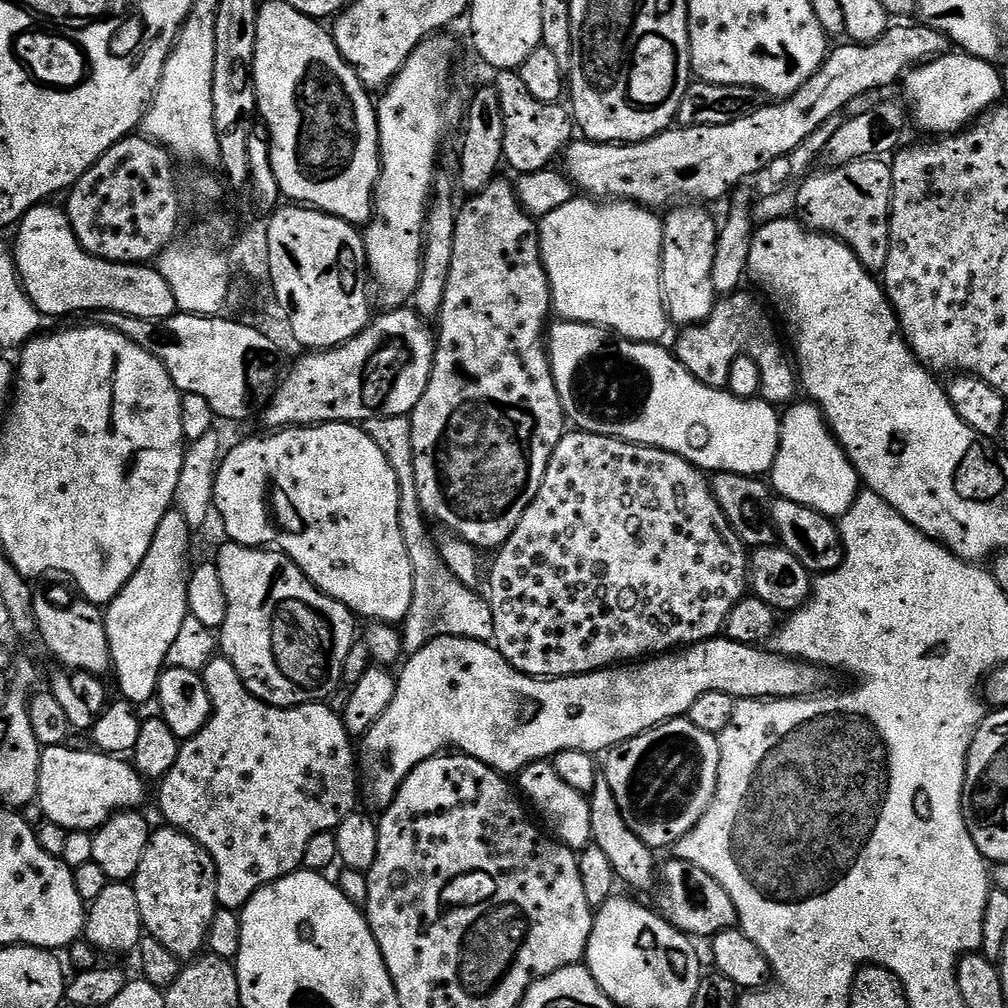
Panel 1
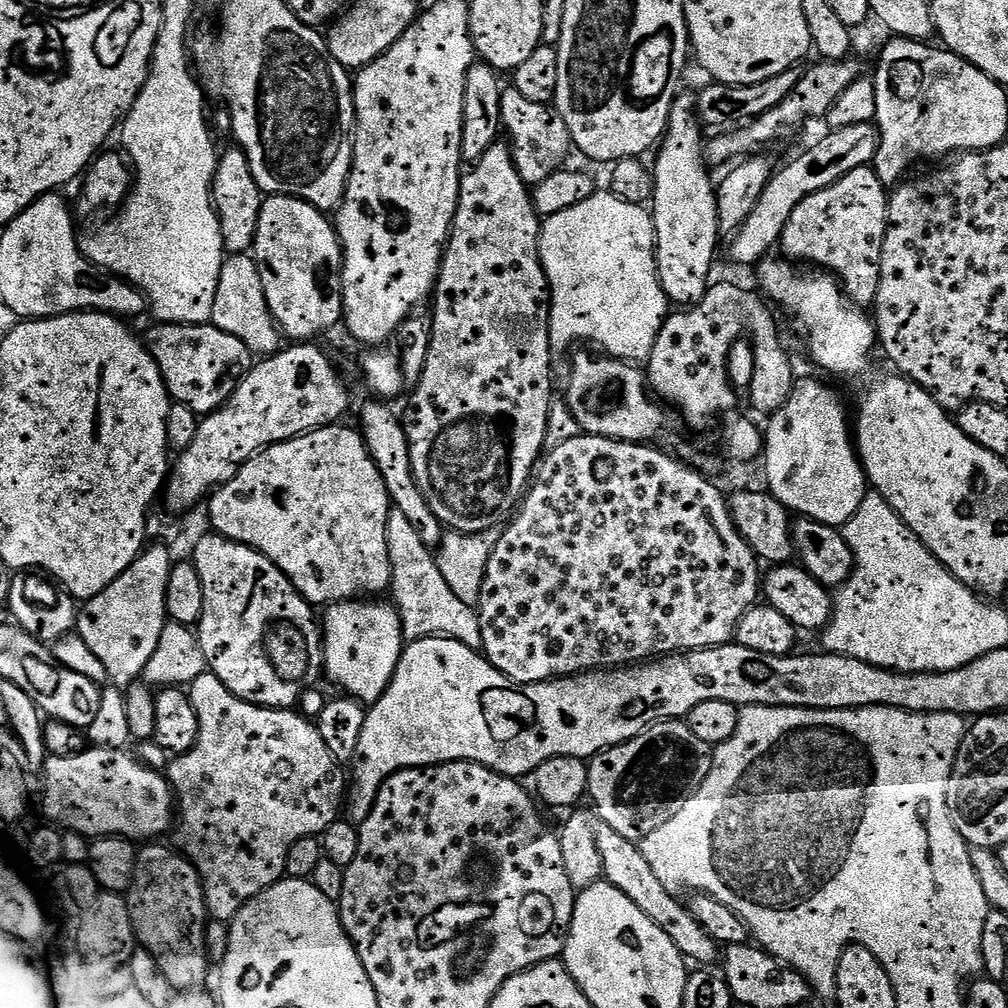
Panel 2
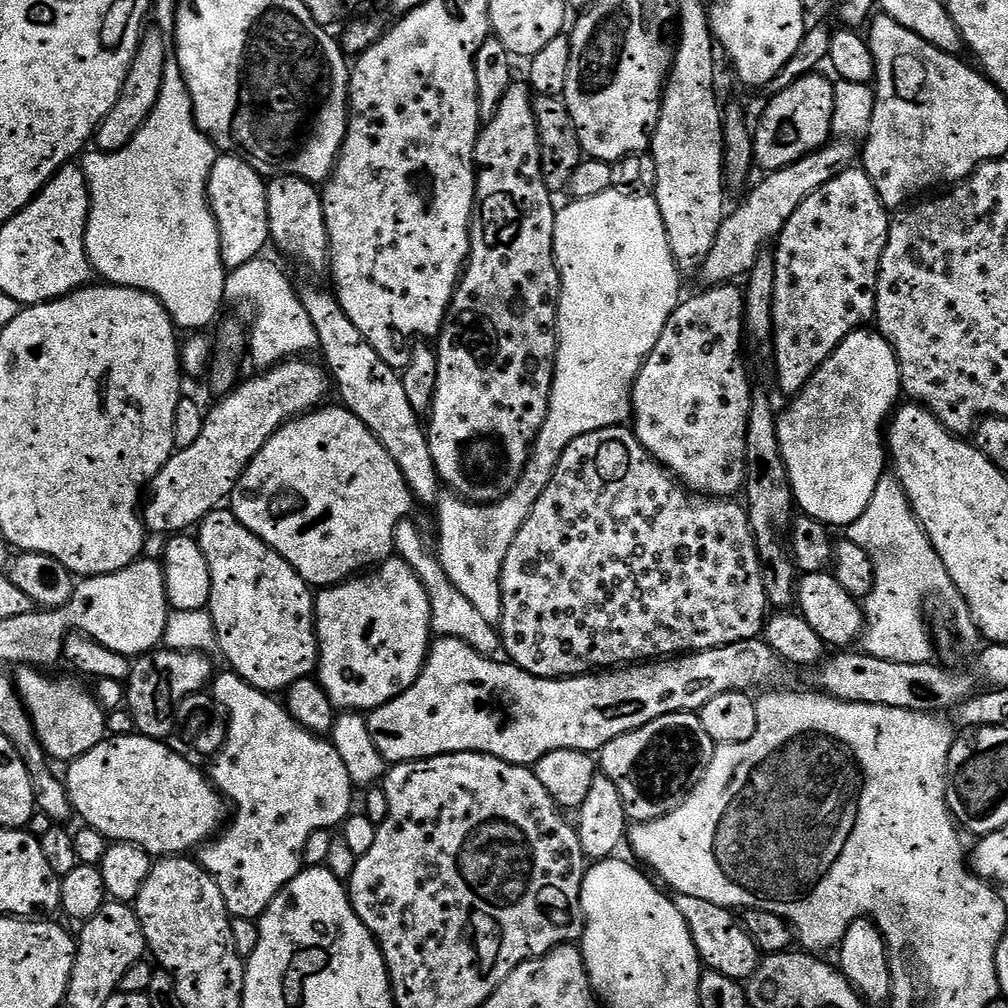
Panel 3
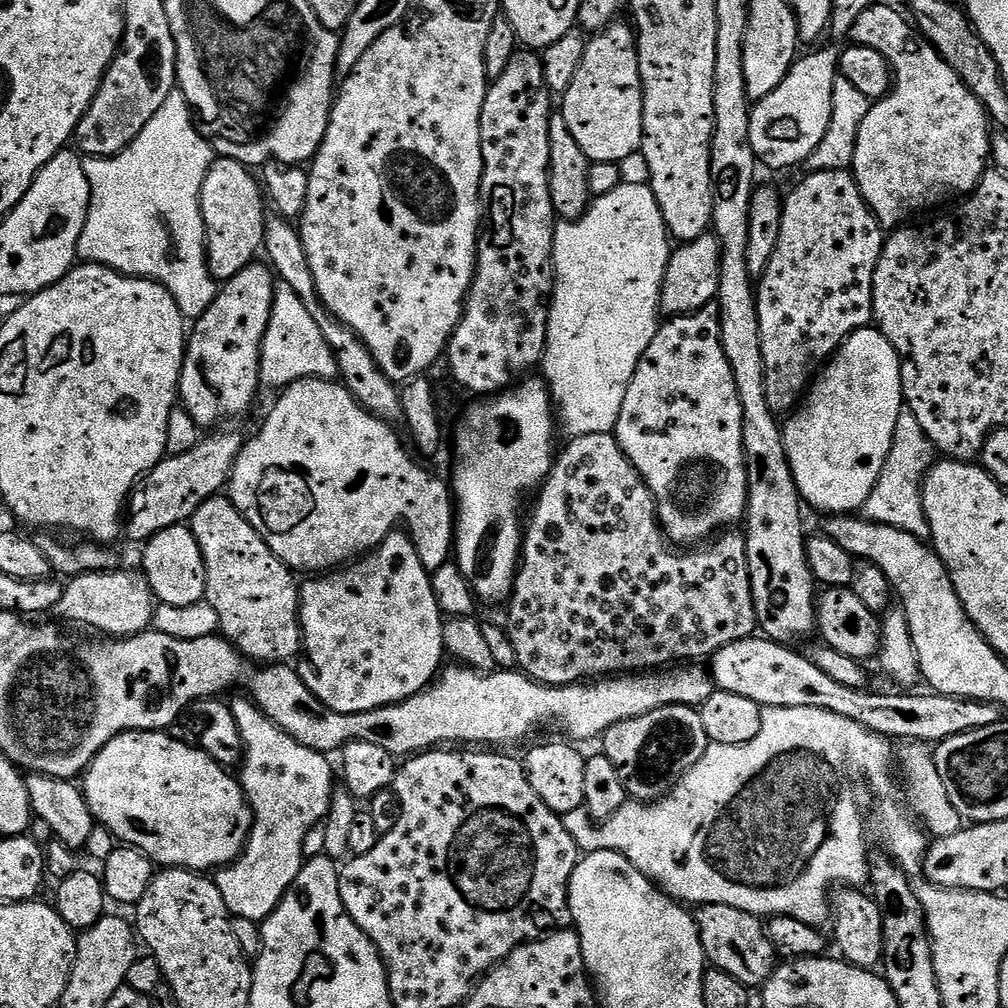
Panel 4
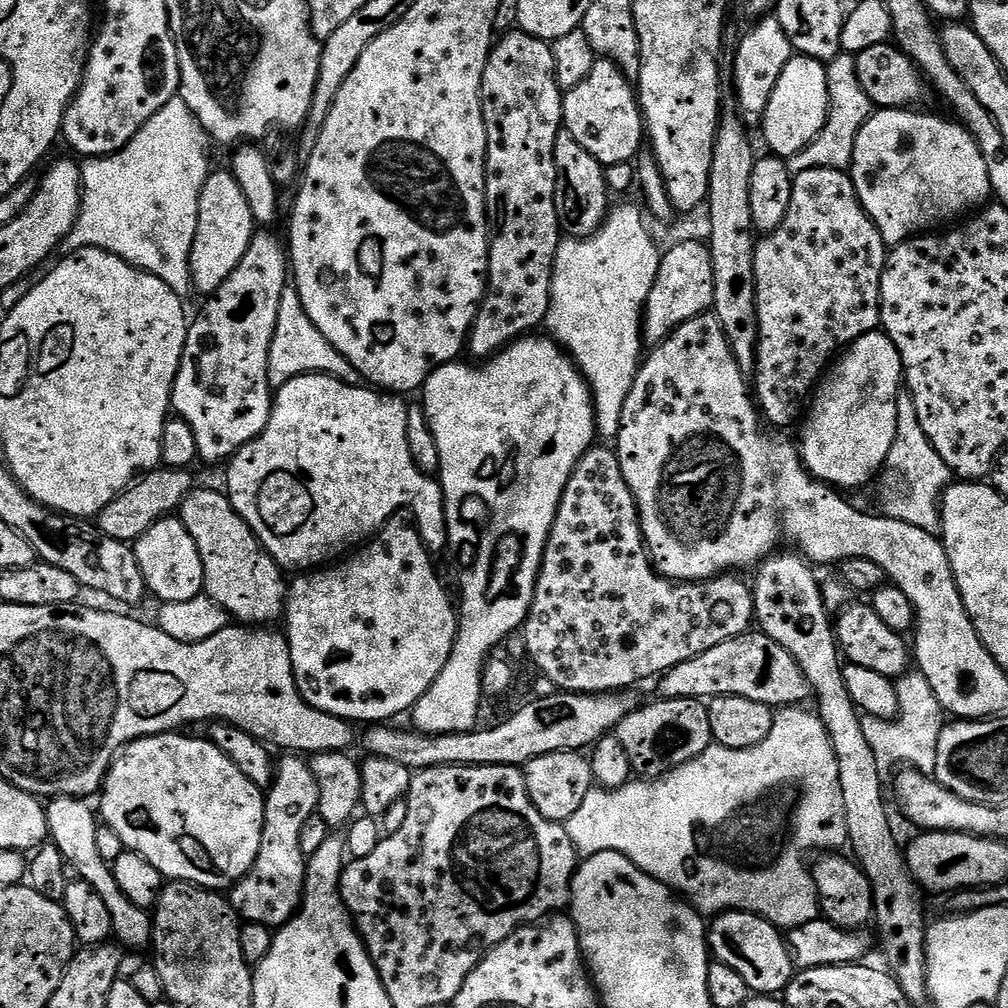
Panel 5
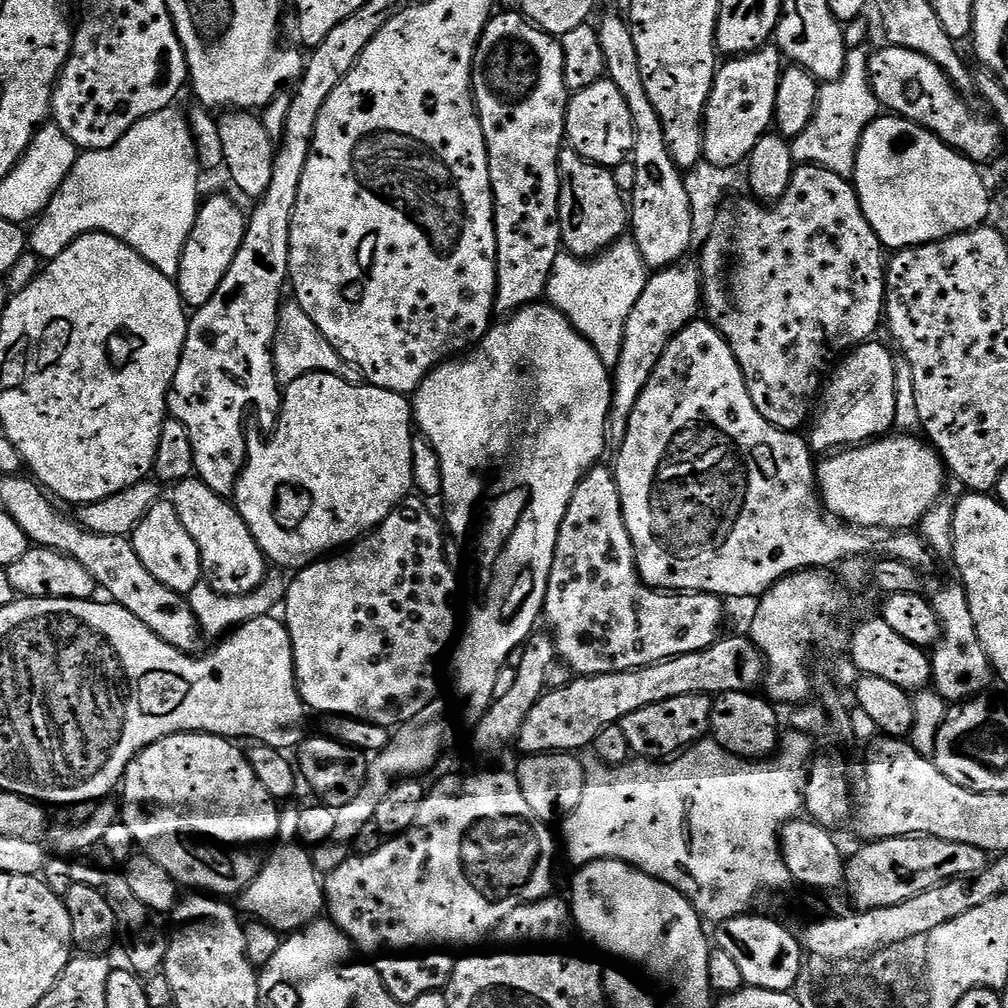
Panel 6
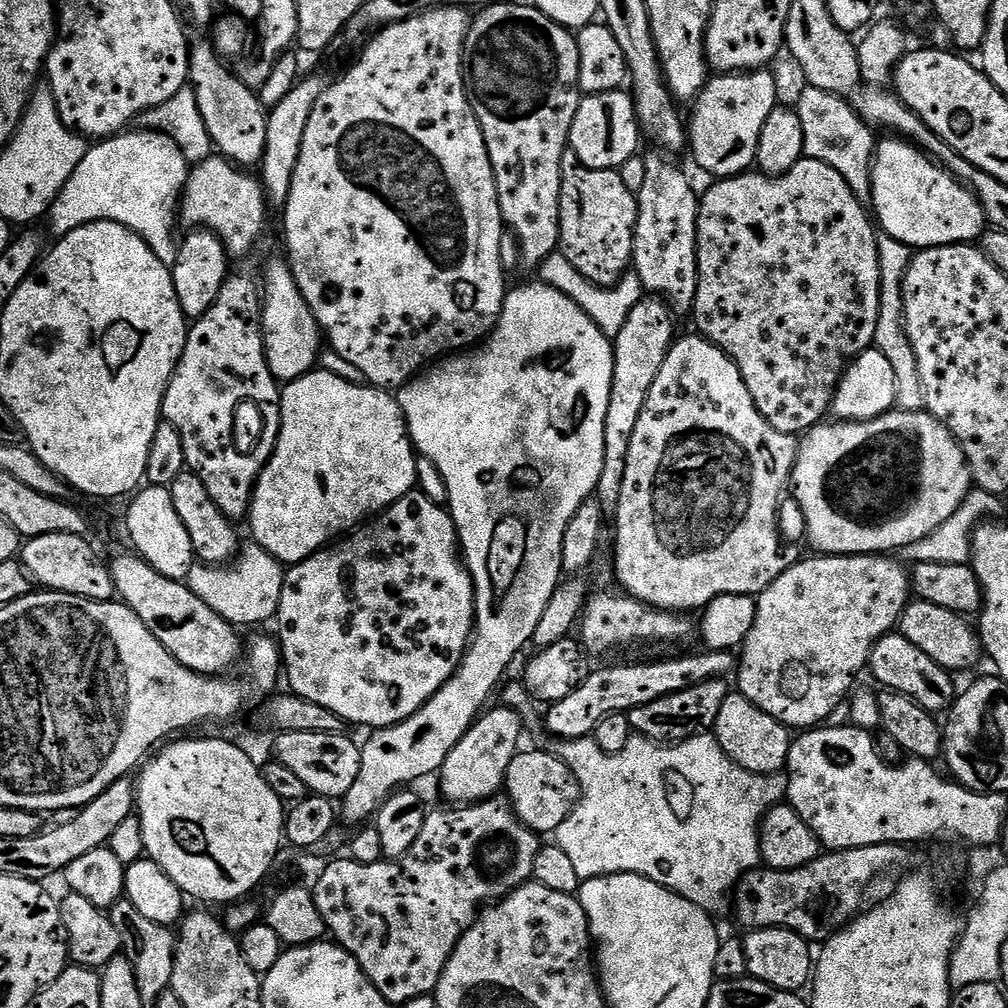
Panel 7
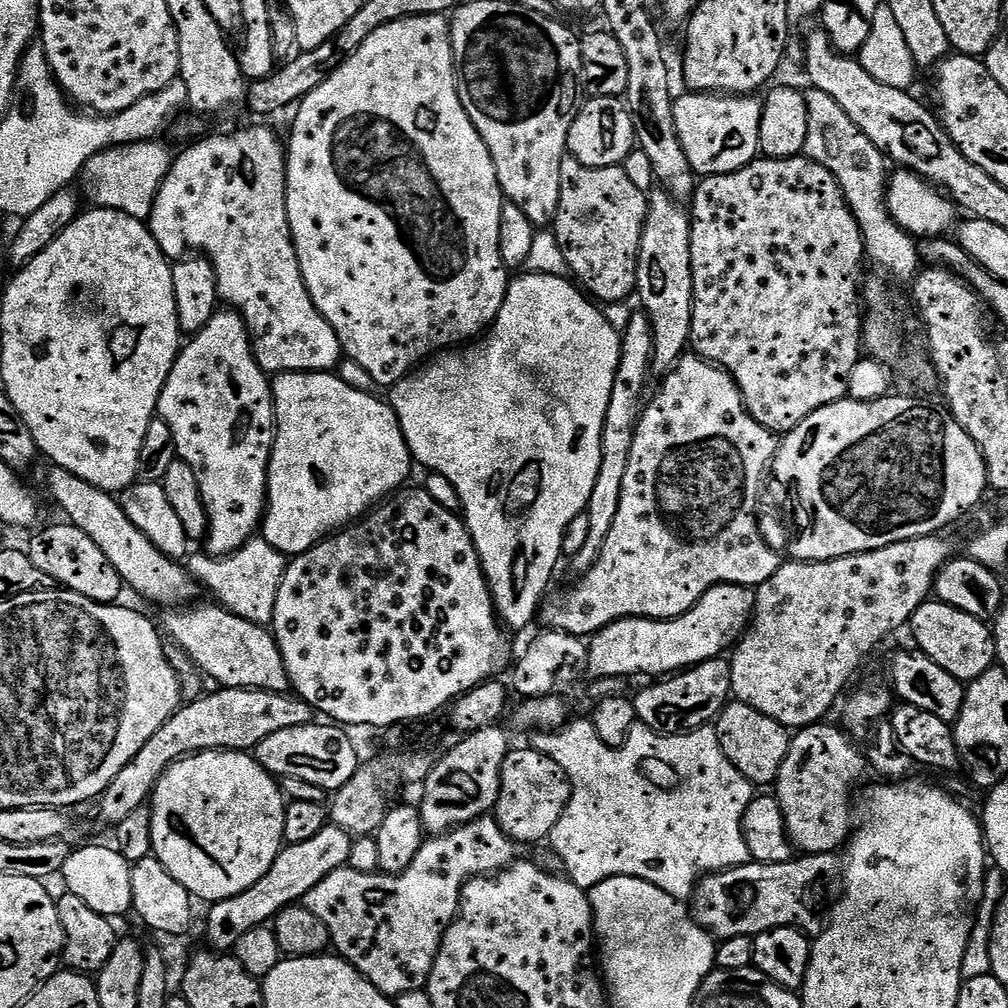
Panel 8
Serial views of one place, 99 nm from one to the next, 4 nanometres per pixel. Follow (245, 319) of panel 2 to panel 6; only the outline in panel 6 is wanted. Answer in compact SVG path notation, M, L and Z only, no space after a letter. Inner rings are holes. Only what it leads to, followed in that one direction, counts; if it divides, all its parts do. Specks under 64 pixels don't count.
M295 300L285 301L281 305L279 322L276 327L276 339L273 340L273 360L276 380L282 386L287 386L300 376L312 372L332 373L351 384L363 381L361 372L341 358L341 355L330 346L322 332L314 326L310 316L302 310L300 304Z

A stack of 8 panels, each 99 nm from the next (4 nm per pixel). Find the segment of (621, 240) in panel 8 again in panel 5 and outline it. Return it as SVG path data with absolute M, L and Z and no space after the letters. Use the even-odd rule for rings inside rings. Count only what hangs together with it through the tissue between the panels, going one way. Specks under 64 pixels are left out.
M562 130L554 142L556 167L556 209L560 227L569 237L593 236L607 220L610 193L604 177L605 165L598 163L567 130Z

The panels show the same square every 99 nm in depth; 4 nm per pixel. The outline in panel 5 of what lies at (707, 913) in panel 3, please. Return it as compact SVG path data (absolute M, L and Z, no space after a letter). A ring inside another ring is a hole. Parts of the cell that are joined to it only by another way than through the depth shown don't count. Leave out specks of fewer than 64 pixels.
M721 912L707 925L708 946L719 963L738 970L756 994L780 994L794 975L792 955L788 953L785 933L766 918L752 912Z

